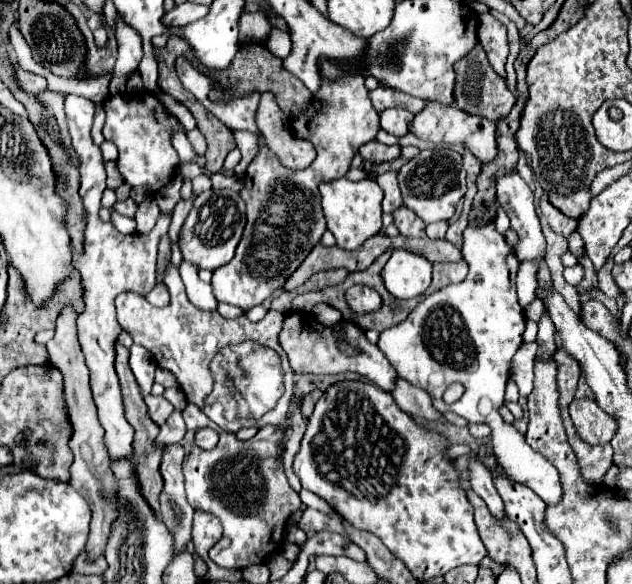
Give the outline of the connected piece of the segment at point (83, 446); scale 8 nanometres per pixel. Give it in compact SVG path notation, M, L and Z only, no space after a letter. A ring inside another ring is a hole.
M69 307L63 309L63 313L57 319L57 327L55 327L55 337L45 345L47 353L49 353L49 363L53 367L57 367L63 373L63 383L65 383L65 403L69 409L69 421L73 425L73 437L69 441L69 447L73 451L73 463L71 463L71 479L69 485L85 497L85 501L89 503L91 511L93 511L93 519L91 519L91 533L89 533L89 541L87 541L87 551L89 557L95 559L99 555L103 555L103 547L107 543L107 535L109 535L109 525L117 515L117 499L115 499L115 477L111 475L109 469L109 453L103 441L103 427L97 421L97 411L95 411L95 403L91 399L91 387L89 387L89 371L83 359L83 353L79 351L79 341L77 341L77 327L75 327L75 319L77 313Z

